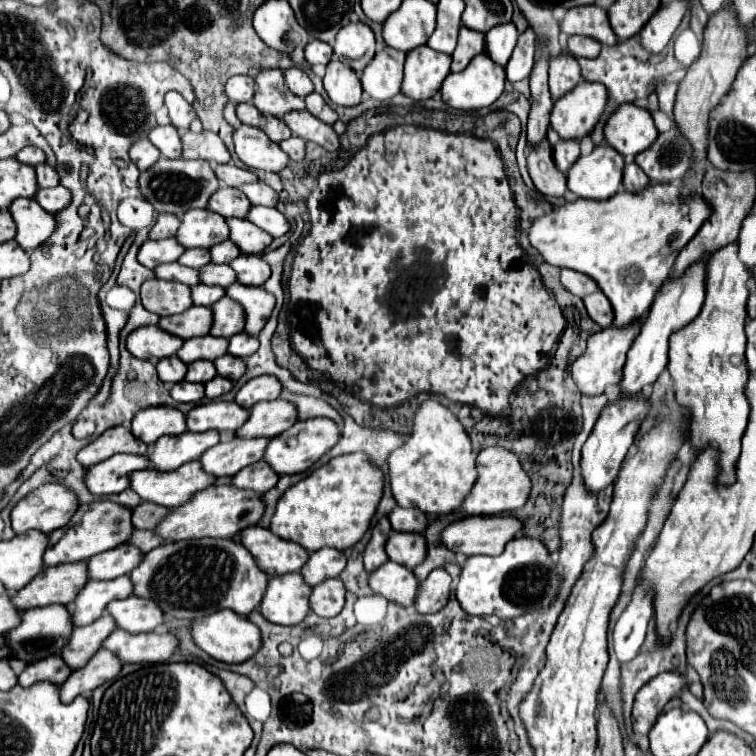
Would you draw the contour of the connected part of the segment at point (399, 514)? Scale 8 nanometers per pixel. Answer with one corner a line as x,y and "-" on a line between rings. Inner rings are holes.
394,507
388,513
388,519
392,523
394,531
424,531
428,527
428,519
426,513
418,511
416,507

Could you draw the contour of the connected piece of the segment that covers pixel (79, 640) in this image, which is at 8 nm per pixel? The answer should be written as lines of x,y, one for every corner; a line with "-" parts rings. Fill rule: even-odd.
102,615
90,625
74,627
68,643
62,647
62,659
64,663
76,671
88,663
88,659
100,649
102,641
116,629
116,623
112,623
110,615

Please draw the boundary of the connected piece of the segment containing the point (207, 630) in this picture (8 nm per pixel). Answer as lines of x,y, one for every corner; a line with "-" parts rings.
228,609
216,611
212,615
202,617
200,621
194,621
190,631
192,631
192,641
202,651
206,651
210,657
224,661
224,663
240,663
244,659
250,659
260,647
258,627
254,623
250,623
246,617
240,617
240,615
236,615
234,611
228,611

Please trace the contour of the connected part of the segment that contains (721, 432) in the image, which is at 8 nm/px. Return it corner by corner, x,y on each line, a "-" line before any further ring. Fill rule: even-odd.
730,243
716,251
706,261
706,299
702,305
702,311
694,321
690,321
680,331
672,333
670,337
670,351
668,351
668,371
674,379
674,393
676,401
690,409
692,423
690,423
690,437
696,451
704,449
706,445
714,445
720,451
720,483
732,483
732,471
736,465
736,459
740,455
740,439
748,425
748,413
750,405
744,395
744,387
748,381
748,367
744,357
746,347
746,301
748,301
748,279
750,269
738,259
738,243

